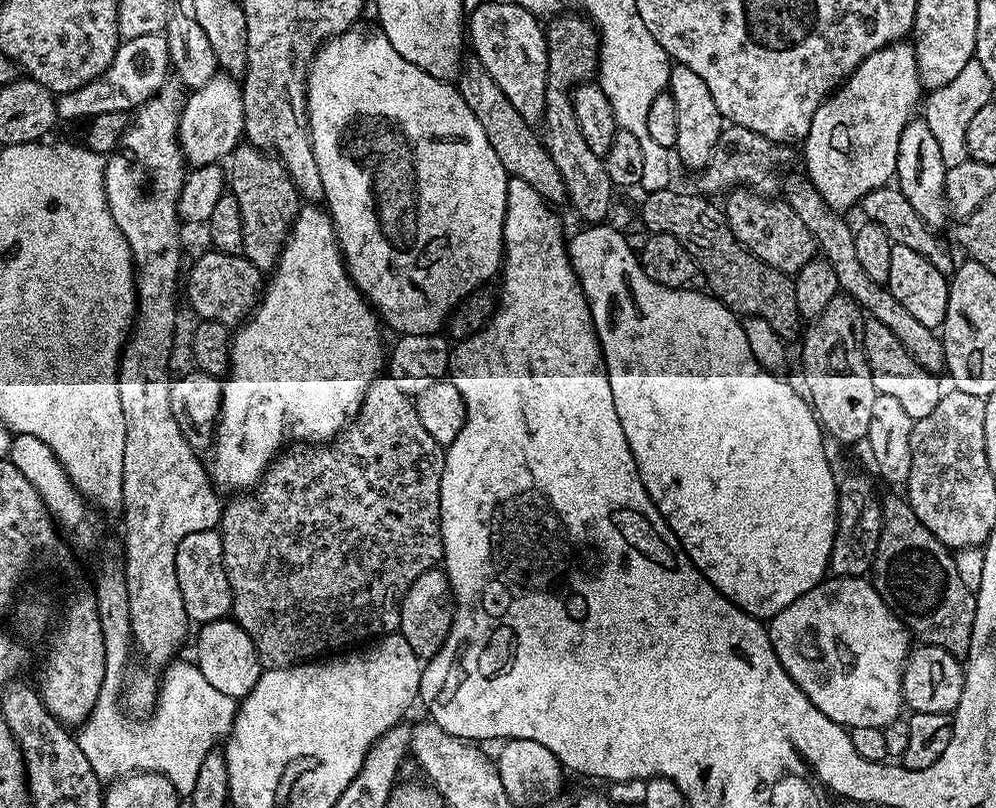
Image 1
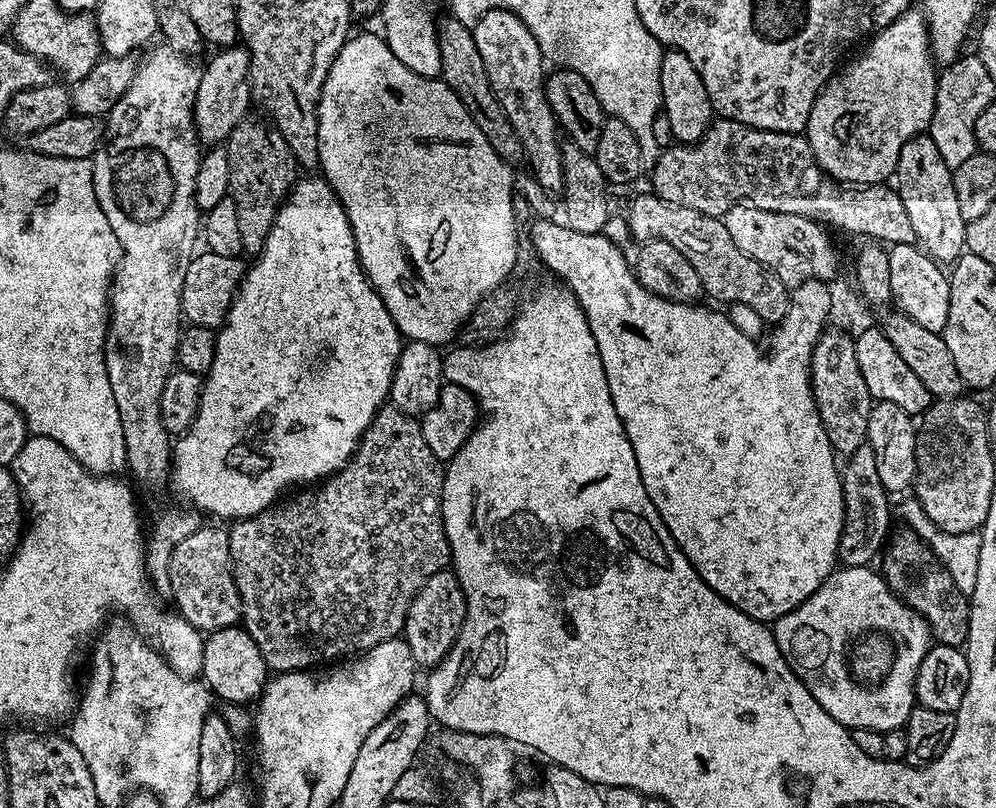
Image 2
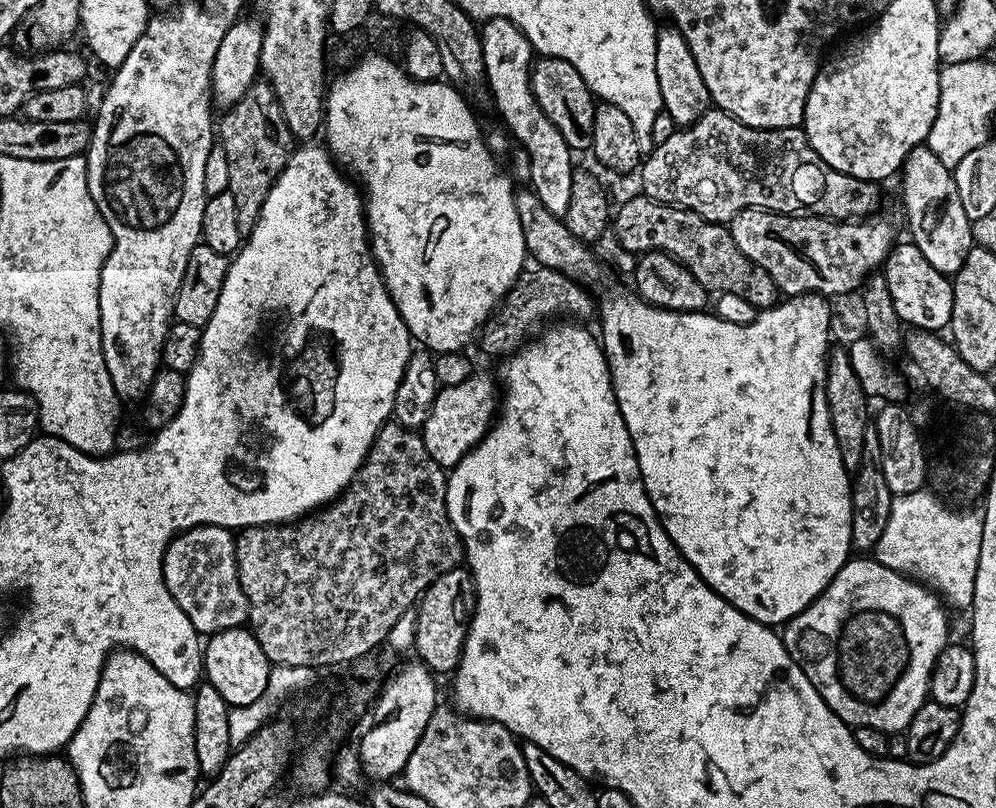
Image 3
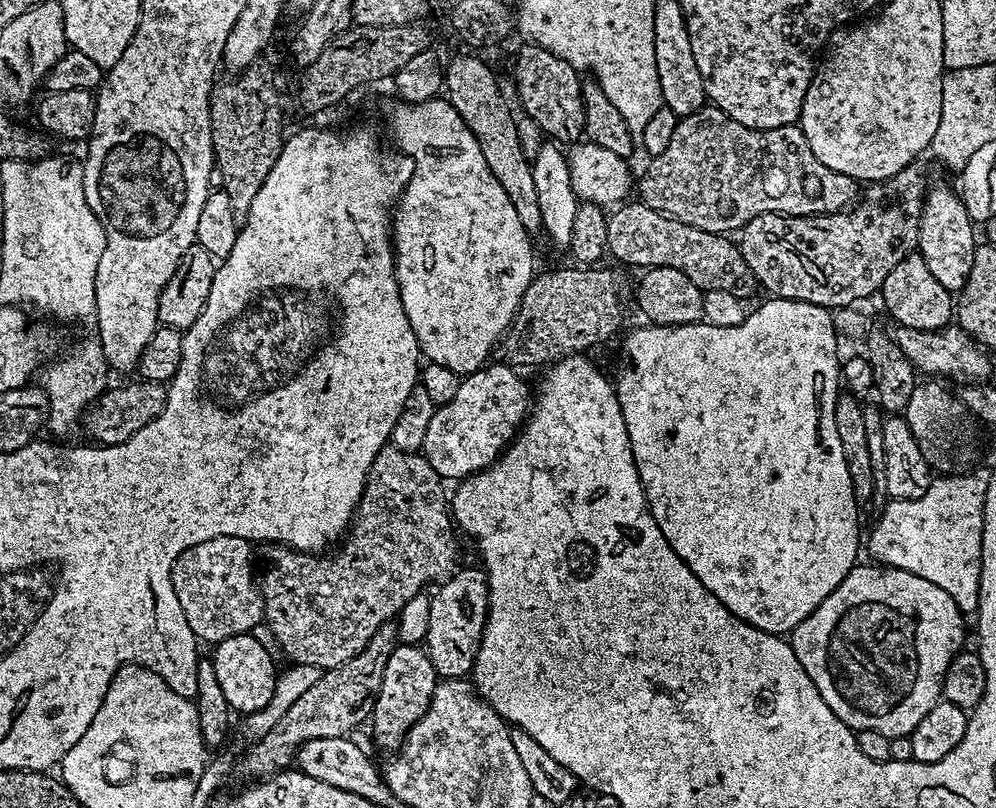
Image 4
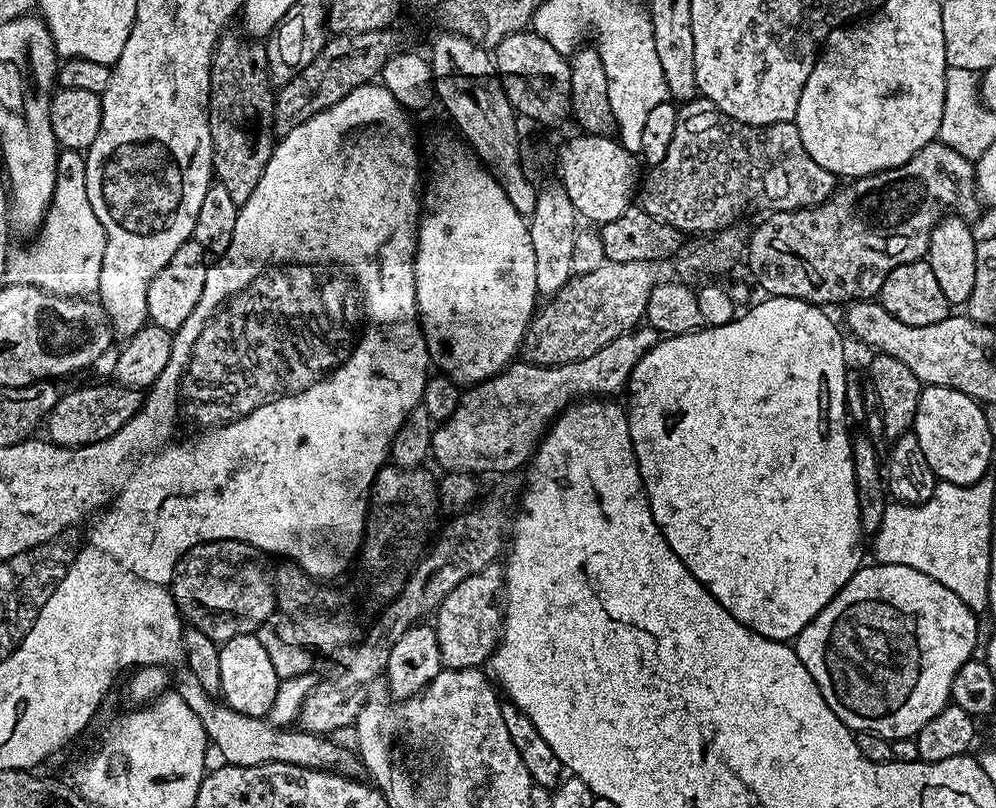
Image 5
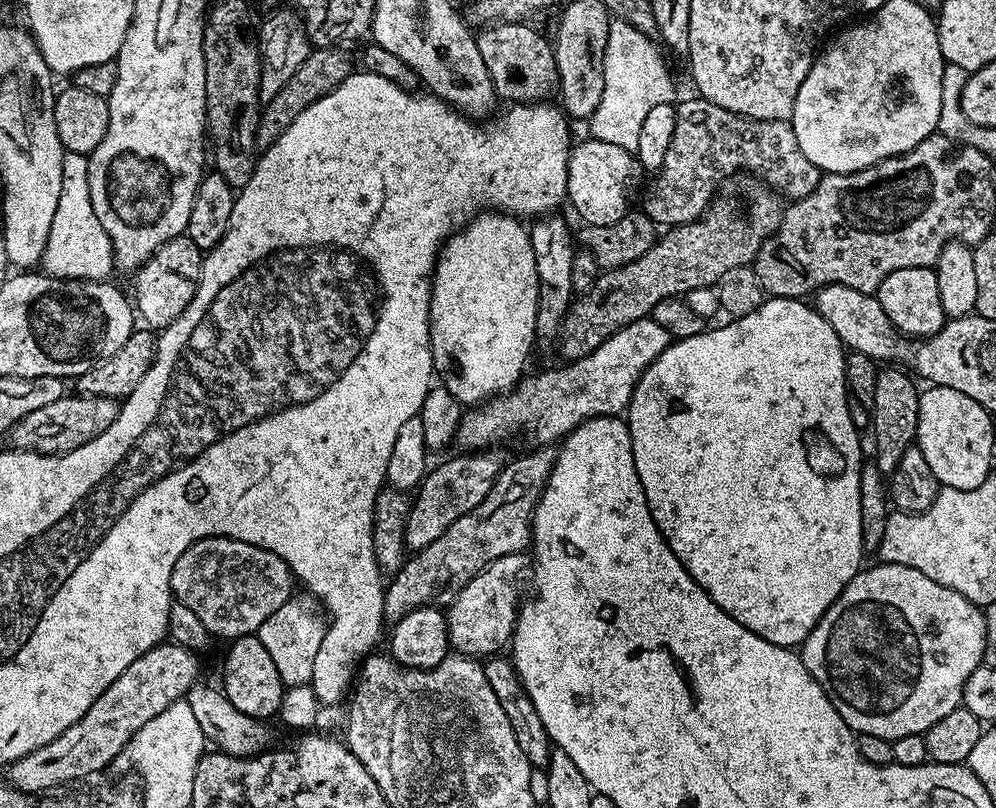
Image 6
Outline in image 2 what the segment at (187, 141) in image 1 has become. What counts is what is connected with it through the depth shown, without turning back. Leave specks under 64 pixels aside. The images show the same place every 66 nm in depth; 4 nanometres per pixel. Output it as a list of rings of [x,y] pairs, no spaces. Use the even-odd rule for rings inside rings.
[[[224,46],[217,52],[220,53],[208,65],[203,65],[194,113],[197,137],[208,146],[227,141],[234,126],[238,126],[249,115],[248,104],[250,105],[248,49],[243,46]]]

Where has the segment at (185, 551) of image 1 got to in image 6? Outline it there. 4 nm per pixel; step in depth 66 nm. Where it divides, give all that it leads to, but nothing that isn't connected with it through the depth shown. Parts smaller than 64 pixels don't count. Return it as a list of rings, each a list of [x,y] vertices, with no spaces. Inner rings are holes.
[[[208,536],[205,540],[194,542],[186,554],[174,562],[172,571],[172,596],[179,603],[190,606],[191,612],[202,621],[202,626],[206,626],[209,634],[214,638],[225,636],[228,642],[256,634],[262,622],[290,600],[293,595],[292,584],[292,571],[285,560],[278,558],[278,554],[229,536]]]

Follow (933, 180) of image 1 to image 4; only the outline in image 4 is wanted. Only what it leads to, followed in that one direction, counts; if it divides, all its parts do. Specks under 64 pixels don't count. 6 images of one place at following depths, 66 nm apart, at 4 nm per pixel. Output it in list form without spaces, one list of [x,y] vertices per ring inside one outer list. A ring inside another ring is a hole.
[[[936,184],[925,191],[920,215],[918,254],[926,262],[930,274],[934,274],[934,279],[953,294],[959,293],[964,287],[974,266],[974,250],[978,237],[972,228],[975,228],[974,222],[968,217],[966,206],[961,202],[955,187],[947,188],[944,184]]]

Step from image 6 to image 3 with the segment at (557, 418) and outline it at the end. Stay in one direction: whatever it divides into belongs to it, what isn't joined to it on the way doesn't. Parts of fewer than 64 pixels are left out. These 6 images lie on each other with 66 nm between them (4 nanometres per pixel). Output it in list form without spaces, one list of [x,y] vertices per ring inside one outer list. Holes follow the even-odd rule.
[[[472,374],[457,384],[443,385],[436,393],[434,406],[422,429],[424,445],[430,458],[434,458],[434,462],[438,462],[445,470],[455,468],[464,455],[484,438],[497,412],[498,384],[490,377]]]

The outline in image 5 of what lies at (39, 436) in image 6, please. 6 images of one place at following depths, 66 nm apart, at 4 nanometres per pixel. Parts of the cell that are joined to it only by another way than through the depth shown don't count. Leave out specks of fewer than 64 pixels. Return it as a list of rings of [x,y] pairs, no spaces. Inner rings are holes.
[[[115,382],[92,384],[89,388],[65,391],[54,406],[46,421],[47,439],[61,448],[81,448],[87,444],[97,444],[122,430],[130,418],[140,411],[142,396],[135,388],[121,388]]]

